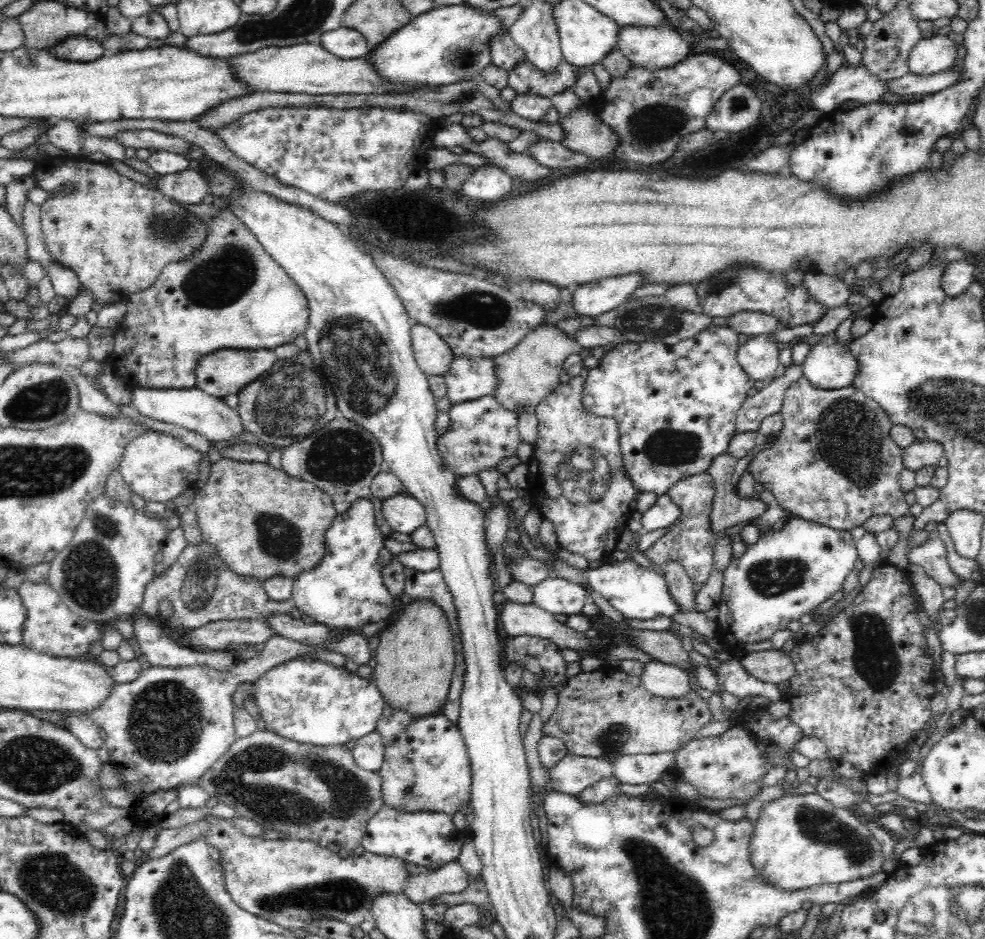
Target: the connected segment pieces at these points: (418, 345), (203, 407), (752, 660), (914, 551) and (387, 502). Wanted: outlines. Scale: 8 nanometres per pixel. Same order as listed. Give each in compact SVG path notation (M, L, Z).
M411 325L412 352L416 364L427 376L443 376L453 361L452 349L430 327Z
M137 387L130 390L130 398L128 399L130 399L128 405L137 410L142 416L147 416L152 420L168 422L168 424L177 424L182 428L194 430L194 432L200 432L211 443L230 440L230 438L240 434L240 428L244 428L236 410L225 405L222 402L222 398L210 396L198 387L186 390Z
M764 650L764 652L746 652L739 660L741 668L748 675L760 682L778 686L794 676L794 662L788 653L780 650Z
M935 529L930 531L924 544L912 547L907 557L910 563L920 565L942 589L947 587L956 589L966 584L966 581L955 576L951 571L947 561L947 550Z
M408 492L383 499L382 514L391 530L400 534L410 534L425 524L424 505Z

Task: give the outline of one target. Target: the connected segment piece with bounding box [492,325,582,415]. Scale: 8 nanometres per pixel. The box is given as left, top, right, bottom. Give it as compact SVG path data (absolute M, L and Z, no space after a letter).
M538 325L512 350L493 358L498 385L492 395L498 403L516 415L533 411L560 385L559 378L566 357L578 353L581 349L574 338L566 335L565 330L557 326Z

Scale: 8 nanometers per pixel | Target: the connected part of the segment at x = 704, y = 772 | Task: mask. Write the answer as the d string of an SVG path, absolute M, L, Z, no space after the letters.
M731 727L720 736L706 736L689 740L677 752L669 773L676 780L681 775L696 787L704 798L743 800L748 802L764 787L762 781L770 765L755 745L750 734L741 727Z

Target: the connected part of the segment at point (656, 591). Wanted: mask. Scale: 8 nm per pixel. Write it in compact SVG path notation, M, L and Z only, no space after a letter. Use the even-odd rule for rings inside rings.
M632 559L616 564L603 562L593 569L585 569L584 575L594 591L608 600L625 619L650 620L656 617L672 617L677 612L675 600L670 597L667 581L652 567L643 567Z

